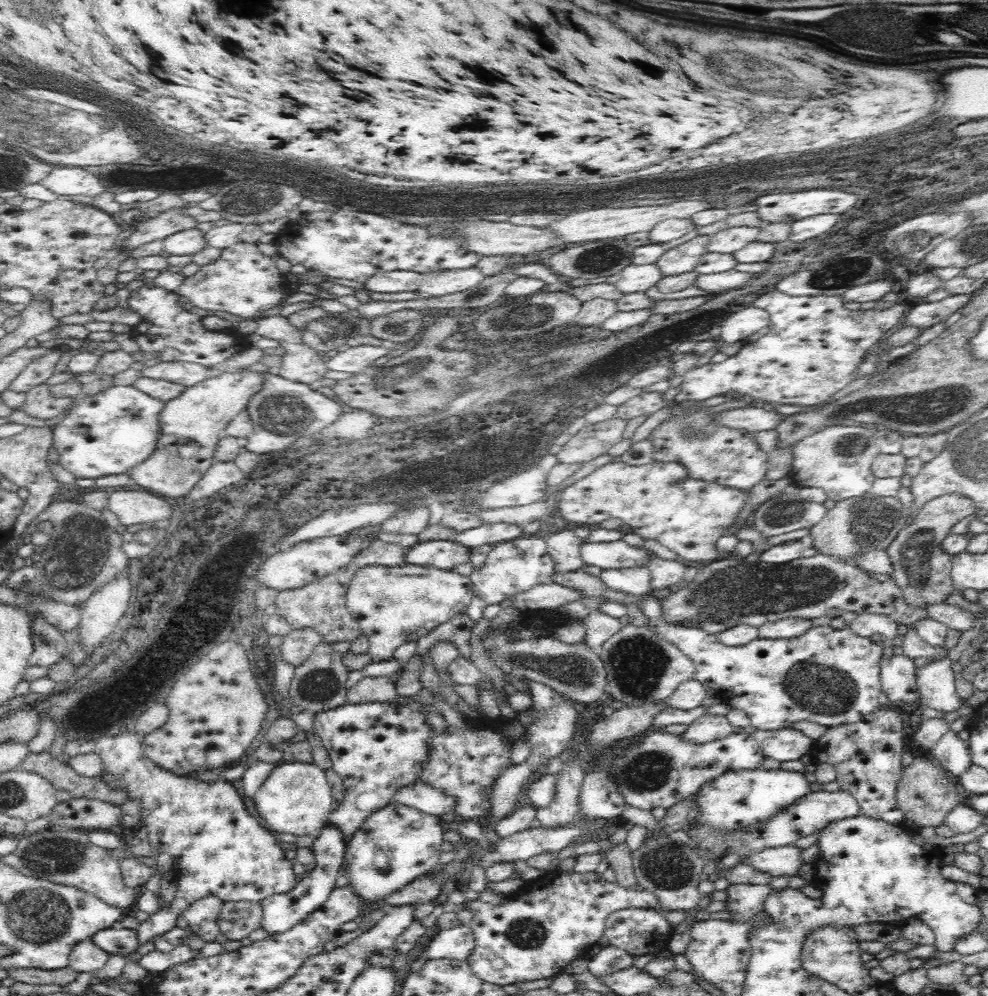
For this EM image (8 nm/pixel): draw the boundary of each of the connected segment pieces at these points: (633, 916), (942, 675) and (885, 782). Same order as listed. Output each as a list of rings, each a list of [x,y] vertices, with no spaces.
[[[631,908],[622,909],[608,915],[603,930],[609,944],[628,951],[630,955],[644,956],[644,954],[659,954],[668,949],[668,942],[673,938],[673,928],[666,921],[662,912],[655,909]]]
[[[948,656],[916,668],[916,685],[920,693],[918,704],[945,715],[963,706],[963,699],[956,693],[952,660]]]
[[[880,707],[855,724],[828,727],[826,734],[814,740],[810,756],[819,764],[830,764],[837,773],[836,782],[858,803],[860,815],[888,824],[902,824],[903,814],[898,808],[896,788],[902,778],[905,728],[902,711]]]

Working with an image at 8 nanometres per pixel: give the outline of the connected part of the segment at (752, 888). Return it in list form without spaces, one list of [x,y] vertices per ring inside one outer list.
[[[732,884],[726,885],[725,891],[727,898],[725,900],[728,911],[732,912],[732,921],[747,921],[762,912],[768,895],[774,890],[770,885],[755,885],[755,884]]]

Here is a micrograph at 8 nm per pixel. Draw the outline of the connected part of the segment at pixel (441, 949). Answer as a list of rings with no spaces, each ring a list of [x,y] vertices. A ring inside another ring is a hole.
[[[468,925],[440,930],[433,936],[422,955],[426,959],[456,959],[465,961],[474,946],[474,933]]]

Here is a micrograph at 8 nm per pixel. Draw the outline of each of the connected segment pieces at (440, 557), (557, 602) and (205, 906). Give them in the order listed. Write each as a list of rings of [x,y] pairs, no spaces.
[[[453,541],[420,542],[405,549],[403,559],[405,564],[432,565],[449,571],[462,563],[470,562],[470,549]]]
[[[554,582],[537,584],[511,597],[512,606],[521,610],[521,613],[561,607],[580,598],[582,596],[577,590]]]
[[[212,895],[193,902],[182,912],[184,918],[188,920],[188,928],[205,942],[218,942],[218,944],[228,942],[216,923],[224,903],[222,899]]]

